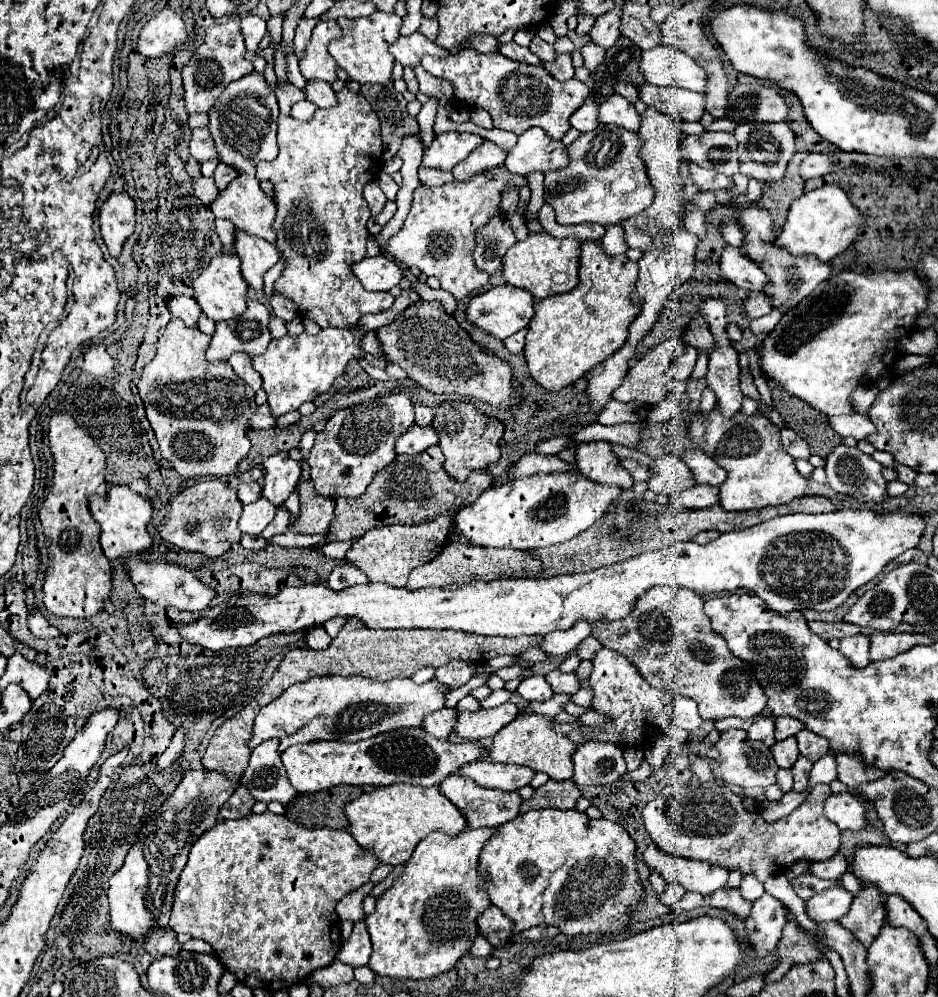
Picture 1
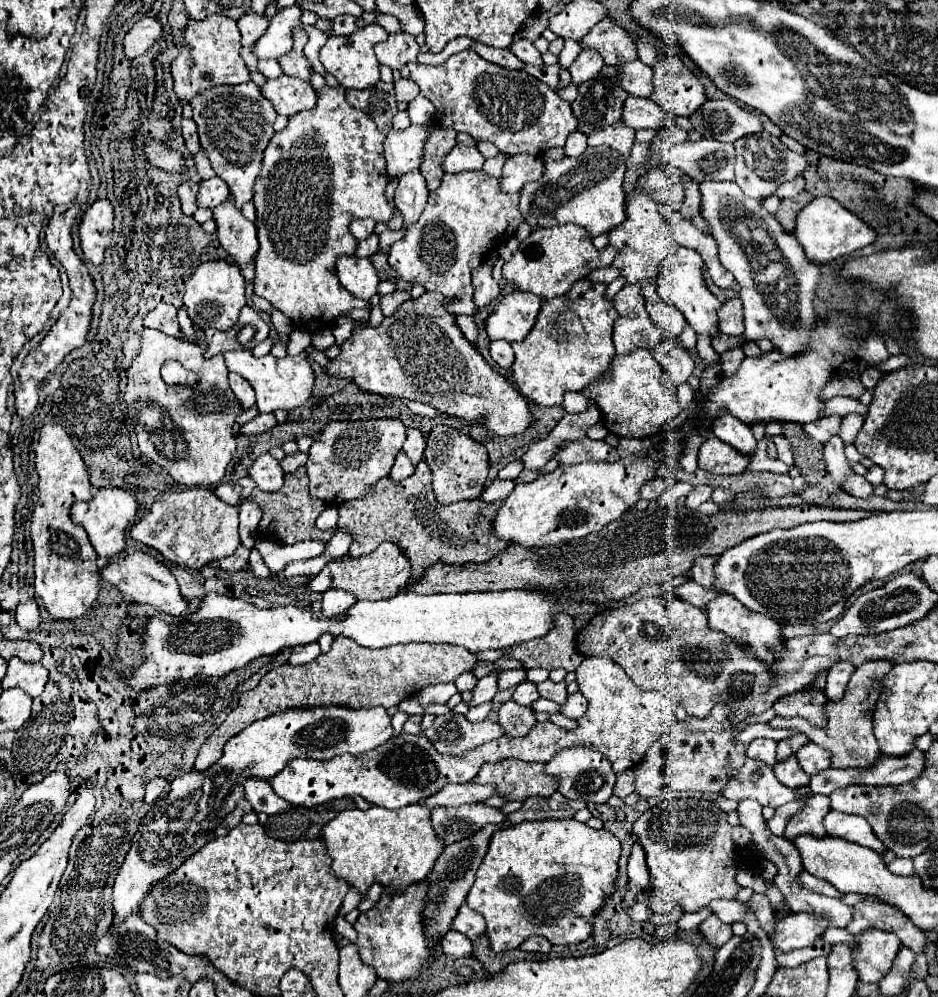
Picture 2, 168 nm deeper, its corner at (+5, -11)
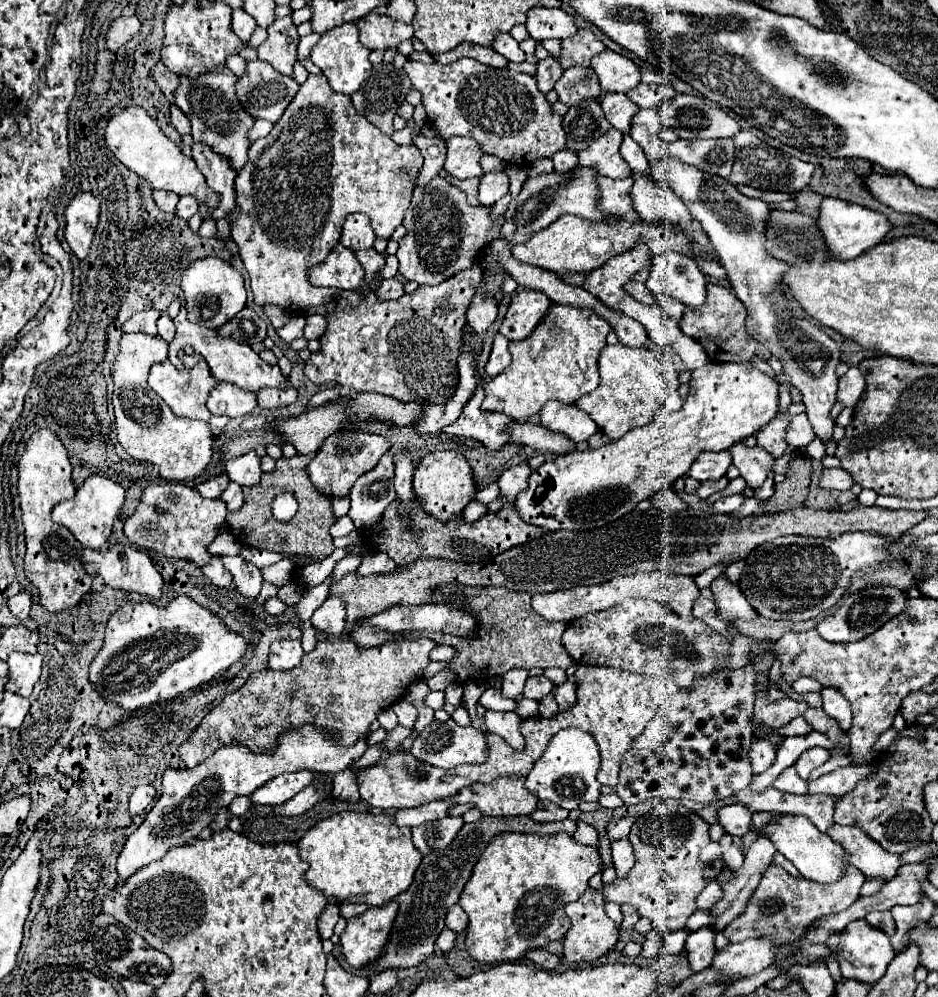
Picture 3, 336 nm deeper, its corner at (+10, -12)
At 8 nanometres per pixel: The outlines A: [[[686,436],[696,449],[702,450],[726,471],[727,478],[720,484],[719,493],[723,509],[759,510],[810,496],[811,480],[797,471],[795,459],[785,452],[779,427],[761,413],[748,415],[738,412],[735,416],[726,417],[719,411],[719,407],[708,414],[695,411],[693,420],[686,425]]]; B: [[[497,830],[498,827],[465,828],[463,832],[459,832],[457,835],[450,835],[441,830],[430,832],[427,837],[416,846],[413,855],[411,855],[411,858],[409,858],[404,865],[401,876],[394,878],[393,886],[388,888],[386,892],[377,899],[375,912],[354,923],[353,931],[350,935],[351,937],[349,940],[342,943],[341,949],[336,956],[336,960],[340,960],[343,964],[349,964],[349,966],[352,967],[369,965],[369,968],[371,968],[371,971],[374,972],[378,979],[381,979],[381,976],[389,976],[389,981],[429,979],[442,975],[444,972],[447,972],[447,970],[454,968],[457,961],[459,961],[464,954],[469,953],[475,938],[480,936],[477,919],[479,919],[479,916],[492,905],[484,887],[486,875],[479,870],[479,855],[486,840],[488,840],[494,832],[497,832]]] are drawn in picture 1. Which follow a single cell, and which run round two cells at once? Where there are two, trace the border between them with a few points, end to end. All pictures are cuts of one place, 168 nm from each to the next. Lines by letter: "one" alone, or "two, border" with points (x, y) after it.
A: one
B: two, border (364, 918), (371, 942), (368, 964)

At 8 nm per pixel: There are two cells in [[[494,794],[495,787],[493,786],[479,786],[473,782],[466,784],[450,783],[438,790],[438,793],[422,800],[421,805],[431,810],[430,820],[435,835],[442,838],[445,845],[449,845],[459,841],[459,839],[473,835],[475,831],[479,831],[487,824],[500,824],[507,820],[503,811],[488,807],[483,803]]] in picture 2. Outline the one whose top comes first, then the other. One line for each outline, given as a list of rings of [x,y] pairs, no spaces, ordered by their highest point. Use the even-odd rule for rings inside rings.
[[[450,783],[438,790],[438,793],[422,800],[421,805],[433,810],[433,807],[456,808],[467,804],[484,802],[495,794],[493,786],[479,786],[476,783]]]
[[[478,802],[456,808],[433,807],[430,820],[435,835],[449,845],[473,835],[487,824],[505,822],[507,817],[500,809]]]

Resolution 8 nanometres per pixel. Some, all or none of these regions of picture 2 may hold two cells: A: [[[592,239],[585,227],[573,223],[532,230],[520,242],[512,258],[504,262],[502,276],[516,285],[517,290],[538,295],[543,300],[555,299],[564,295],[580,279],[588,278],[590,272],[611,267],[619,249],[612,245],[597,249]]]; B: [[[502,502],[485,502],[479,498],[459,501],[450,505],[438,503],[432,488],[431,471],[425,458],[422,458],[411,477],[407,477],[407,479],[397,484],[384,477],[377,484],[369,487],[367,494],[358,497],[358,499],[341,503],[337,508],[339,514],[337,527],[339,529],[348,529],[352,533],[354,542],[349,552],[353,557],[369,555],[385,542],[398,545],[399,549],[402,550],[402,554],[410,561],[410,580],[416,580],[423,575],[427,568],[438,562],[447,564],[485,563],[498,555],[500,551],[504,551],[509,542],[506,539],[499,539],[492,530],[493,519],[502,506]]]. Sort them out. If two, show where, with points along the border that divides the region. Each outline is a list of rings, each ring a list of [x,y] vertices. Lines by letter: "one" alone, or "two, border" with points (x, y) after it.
A: one
B: one

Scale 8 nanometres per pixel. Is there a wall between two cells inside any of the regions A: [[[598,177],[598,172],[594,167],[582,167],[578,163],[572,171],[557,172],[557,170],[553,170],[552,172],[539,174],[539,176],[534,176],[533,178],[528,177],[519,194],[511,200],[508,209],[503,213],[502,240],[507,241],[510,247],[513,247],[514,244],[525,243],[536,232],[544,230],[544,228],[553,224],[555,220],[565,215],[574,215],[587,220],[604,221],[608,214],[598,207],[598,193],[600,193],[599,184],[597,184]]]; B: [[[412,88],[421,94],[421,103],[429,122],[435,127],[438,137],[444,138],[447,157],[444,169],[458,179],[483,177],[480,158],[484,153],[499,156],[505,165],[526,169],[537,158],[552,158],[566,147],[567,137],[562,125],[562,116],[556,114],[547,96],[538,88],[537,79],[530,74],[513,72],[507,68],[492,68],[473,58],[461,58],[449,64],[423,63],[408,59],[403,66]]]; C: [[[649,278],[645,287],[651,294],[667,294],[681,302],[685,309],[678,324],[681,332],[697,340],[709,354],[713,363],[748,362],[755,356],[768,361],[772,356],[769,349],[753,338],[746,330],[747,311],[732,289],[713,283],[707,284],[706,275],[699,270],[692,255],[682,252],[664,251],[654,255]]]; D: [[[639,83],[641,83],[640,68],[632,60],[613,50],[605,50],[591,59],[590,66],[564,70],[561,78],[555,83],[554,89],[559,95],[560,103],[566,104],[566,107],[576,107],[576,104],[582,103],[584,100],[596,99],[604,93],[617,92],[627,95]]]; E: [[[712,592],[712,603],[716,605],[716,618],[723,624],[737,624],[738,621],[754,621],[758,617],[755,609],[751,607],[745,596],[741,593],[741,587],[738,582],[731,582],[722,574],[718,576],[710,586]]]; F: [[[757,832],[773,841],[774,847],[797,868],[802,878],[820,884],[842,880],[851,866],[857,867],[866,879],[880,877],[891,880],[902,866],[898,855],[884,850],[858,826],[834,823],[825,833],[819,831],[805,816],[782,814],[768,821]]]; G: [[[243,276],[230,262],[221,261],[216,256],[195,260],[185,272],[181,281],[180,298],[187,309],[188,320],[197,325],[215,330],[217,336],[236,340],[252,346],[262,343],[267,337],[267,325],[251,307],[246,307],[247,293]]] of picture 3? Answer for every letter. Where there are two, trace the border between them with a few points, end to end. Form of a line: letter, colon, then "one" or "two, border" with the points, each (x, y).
A: one
B: two, border (445, 140), (455, 135), (470, 137), (479, 144), (484, 152)
C: two, border (708, 284), (706, 286), (705, 301), (694, 308), (685, 307)
D: two, border (590, 66), (597, 75), (601, 93)
E: one
F: two, border (826, 833), (844, 848), (849, 857), (848, 862), (851, 865)
G: two, border (246, 307), (243, 307), (215, 330)

